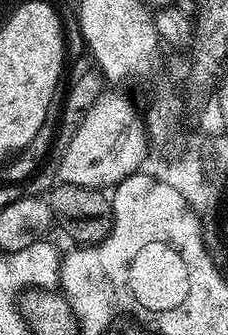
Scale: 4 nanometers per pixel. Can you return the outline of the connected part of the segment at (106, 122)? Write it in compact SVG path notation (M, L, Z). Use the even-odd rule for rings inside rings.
M113 89L108 98L101 99L93 108L85 126L75 129L71 145L60 152L61 164L57 167L57 179L71 185L109 189L122 183L128 175L142 170L146 142L150 136L145 132L145 123L133 103L120 90Z

